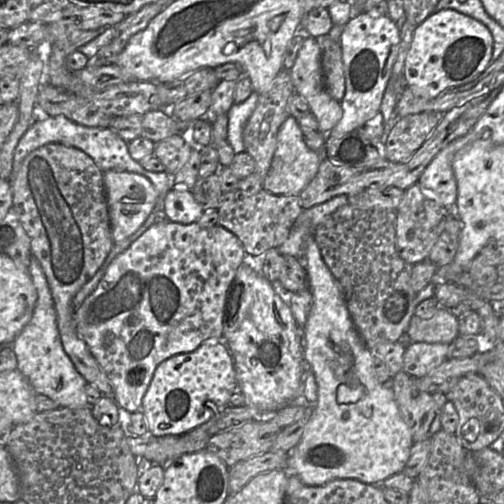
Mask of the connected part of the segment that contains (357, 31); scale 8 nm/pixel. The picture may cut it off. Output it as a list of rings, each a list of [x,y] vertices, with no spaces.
[[[355,12],[342,28],[340,44],[346,89],[340,102],[342,117],[330,130],[329,135],[340,137],[354,131],[380,111],[386,87],[392,76],[400,42],[400,27],[388,15],[375,16],[369,13]]]

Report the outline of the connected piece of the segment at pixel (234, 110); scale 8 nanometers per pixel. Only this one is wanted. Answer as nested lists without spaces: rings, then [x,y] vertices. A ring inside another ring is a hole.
[[[252,91],[245,101],[239,104],[233,104],[227,112],[227,141],[232,146],[235,153],[245,151],[243,129],[247,120],[256,108],[258,98],[259,94]]]

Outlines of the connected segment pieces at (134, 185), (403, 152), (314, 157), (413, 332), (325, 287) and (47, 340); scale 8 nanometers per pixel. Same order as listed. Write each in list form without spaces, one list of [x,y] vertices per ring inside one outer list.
[[[114,169],[104,172],[104,187],[109,207],[112,238],[114,243],[121,242],[135,233],[151,214],[157,202],[157,191],[145,176]]]
[[[424,111],[398,118],[384,136],[386,159],[405,163],[422,146],[443,117],[439,111]]]
[[[290,115],[278,131],[276,150],[269,171],[263,180],[263,189],[278,195],[299,195],[315,177],[325,158],[325,146],[324,152],[309,148],[298,120]]]
[[[445,308],[438,309],[430,318],[414,315],[407,329],[412,342],[450,344],[459,336],[458,318]]]
[[[314,236],[307,238],[308,288],[313,303],[304,326],[304,358],[314,372],[318,398],[301,440],[291,451],[288,468],[308,486],[322,486],[336,479],[354,479],[368,485],[379,485],[403,471],[414,445],[411,431],[401,416],[391,388],[380,383],[374,374],[373,351],[368,348],[350,317],[343,292],[325,264]]]
[[[32,255],[29,273],[37,290],[37,301],[31,319],[13,343],[12,350],[17,358],[17,370],[28,380],[36,394],[49,397],[57,404],[58,408],[92,407],[87,402],[85,394],[88,382],[77,371],[62,346],[52,293],[40,263]]]

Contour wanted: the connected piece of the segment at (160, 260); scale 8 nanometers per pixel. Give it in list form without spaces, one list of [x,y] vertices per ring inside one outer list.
[[[169,222],[151,225],[125,251],[120,253],[108,266],[105,274],[99,281],[96,289],[86,297],[75,311],[75,321],[78,334],[86,342],[90,352],[96,358],[107,378],[113,386],[114,400],[123,409],[130,413],[141,411],[142,400],[147,392],[157,366],[167,358],[196,350],[201,344],[211,342],[223,336],[223,318],[225,298],[229,286],[233,281],[238,268],[244,262],[246,251],[239,239],[229,230],[219,224],[203,228],[198,222],[182,224]]]

